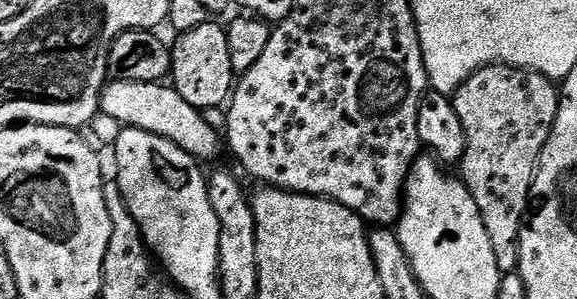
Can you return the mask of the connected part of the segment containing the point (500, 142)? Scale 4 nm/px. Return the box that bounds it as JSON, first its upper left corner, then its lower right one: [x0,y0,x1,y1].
[452,63,560,274]

